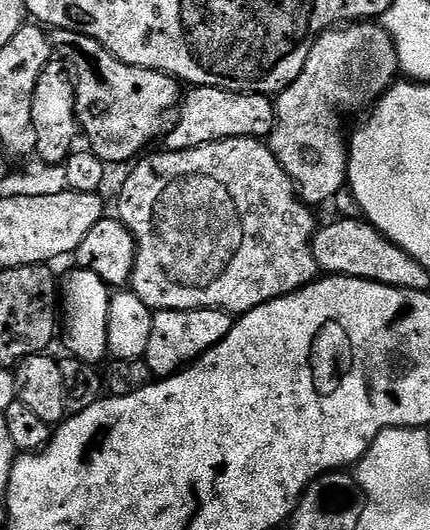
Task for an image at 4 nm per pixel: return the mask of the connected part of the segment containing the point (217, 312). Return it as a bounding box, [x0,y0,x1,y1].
[143,308,234,377]

